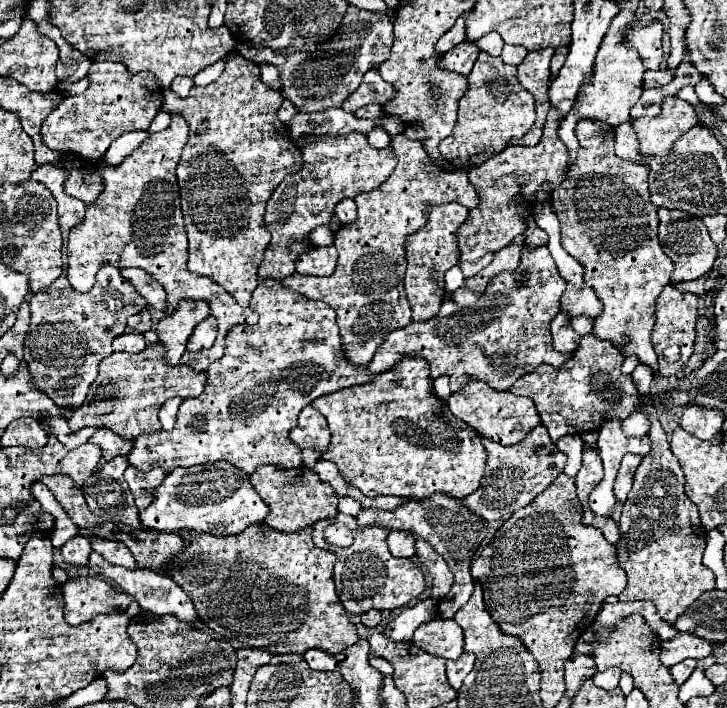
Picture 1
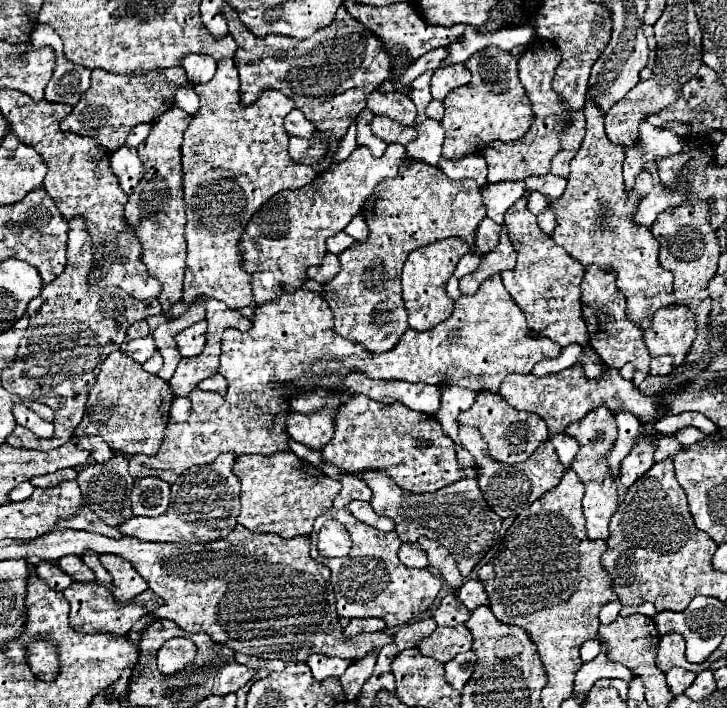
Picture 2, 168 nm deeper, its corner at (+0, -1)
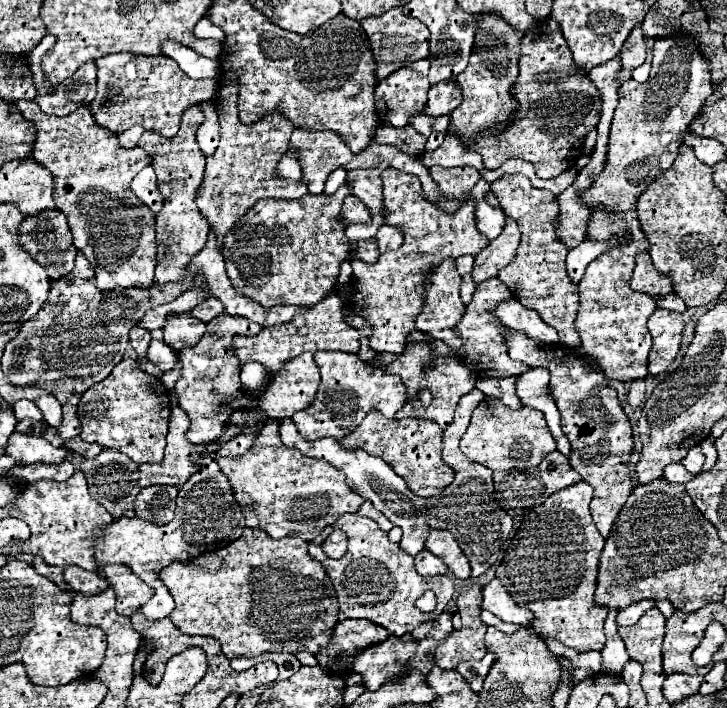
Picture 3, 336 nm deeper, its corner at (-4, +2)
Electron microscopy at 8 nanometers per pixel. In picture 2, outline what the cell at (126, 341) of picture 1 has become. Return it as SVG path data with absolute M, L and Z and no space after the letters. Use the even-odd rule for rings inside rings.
M144 336L144 338L140 338L140 340L130 340L130 342L124 346L124 352L126 352L128 356L132 356L132 358L134 358L136 362L140 362L140 364L144 364L148 358L152 358L156 350L158 350L158 348L156 348L156 342L154 342L152 336Z

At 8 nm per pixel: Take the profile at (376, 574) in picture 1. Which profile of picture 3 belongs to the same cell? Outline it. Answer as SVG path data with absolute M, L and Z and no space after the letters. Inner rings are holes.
M344 515L344 517L338 517L332 527L342 529L348 535L350 547L348 547L346 555L338 561L324 555L320 545L328 537L328 533L318 535L310 543L310 555L324 565L324 569L336 589L340 611L348 619L370 619L370 621L382 625L384 629L388 629L390 635L402 637L404 633L410 633L420 623L424 623L432 617L438 617L442 611L448 609L448 603L452 601L452 595L454 595L452 579L448 575L420 577L420 573L414 569L414 559L408 553L404 553L398 543L390 541L388 533L382 531L376 521L372 521L368 517L360 517L360 515ZM428 589L436 593L438 605L436 605L436 611L432 611L432 613L420 613L420 609L416 609L414 601L418 597L422 597L422 593Z

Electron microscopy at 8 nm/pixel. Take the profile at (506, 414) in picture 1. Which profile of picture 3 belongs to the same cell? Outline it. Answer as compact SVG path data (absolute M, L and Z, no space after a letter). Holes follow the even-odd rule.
M484 397L480 401L460 441L460 451L468 459L486 465L492 471L534 469L554 449L556 449L556 443L552 441L550 429L540 411L528 409L528 407L522 407L520 411L512 411L504 407L502 401L496 401L494 397Z

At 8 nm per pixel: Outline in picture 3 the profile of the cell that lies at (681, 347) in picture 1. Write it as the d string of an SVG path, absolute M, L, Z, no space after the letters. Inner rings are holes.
M656 309L648 319L648 329L654 341L648 357L648 371L652 375L658 375L666 371L678 355L684 331L684 317L676 311Z

